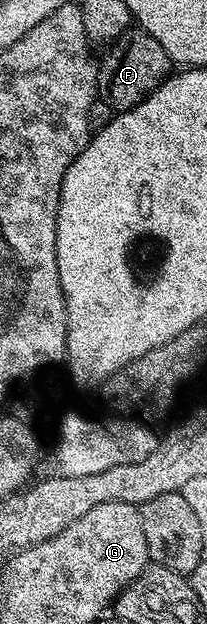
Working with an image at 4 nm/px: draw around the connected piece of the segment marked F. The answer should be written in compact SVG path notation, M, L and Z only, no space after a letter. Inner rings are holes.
M137 27L127 28L125 33L114 38L106 58L101 58L98 67L99 98L114 108L114 111L131 109L139 105L144 98L162 84L172 73L172 62L168 51L152 39L152 35L142 32ZM111 48L111 49L110 49Z

